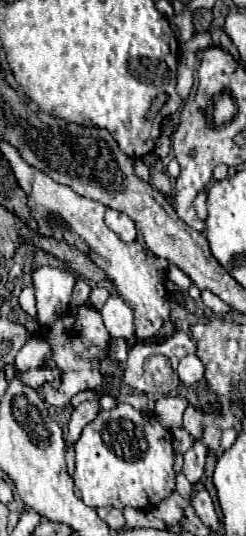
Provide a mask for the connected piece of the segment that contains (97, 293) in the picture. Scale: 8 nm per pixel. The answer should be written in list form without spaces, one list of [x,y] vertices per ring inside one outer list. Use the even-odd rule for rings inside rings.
[[[92,287],[90,297],[88,297],[88,307],[94,307],[96,311],[100,311],[102,305],[104,305],[104,301],[106,301],[108,297],[110,297],[110,293],[108,293],[106,289],[102,289],[102,287]]]

